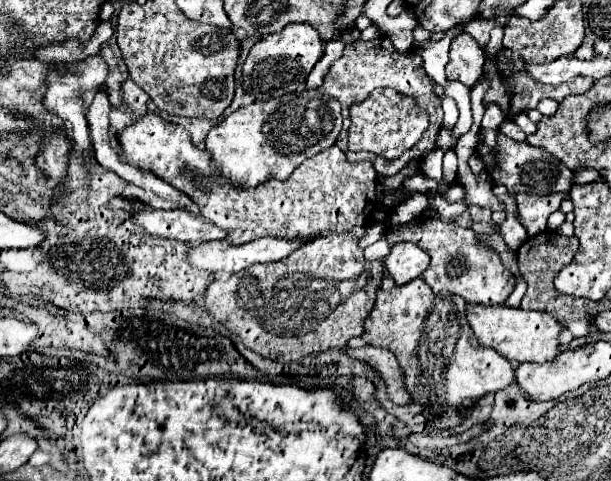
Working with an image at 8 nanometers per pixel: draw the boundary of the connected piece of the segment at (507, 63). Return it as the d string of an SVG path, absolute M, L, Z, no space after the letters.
M501 49L497 55L487 57L483 71L485 71L483 77L489 81L489 89L487 89L485 95L483 95L483 105L497 103L497 105L501 107L505 119L509 119L509 121L513 121L519 113L527 113L527 111L535 109L537 103L539 103L543 97L551 97L551 99L555 99L555 101L563 101L567 95L587 93L587 91L591 89L591 85L595 83L595 81L589 79L589 77L577 77L577 79L571 79L569 83L561 83L561 85L557 85L557 87L543 85L543 83L535 81L531 75L527 75L525 61L521 59L521 55L517 55L515 51L509 51L509 49Z

